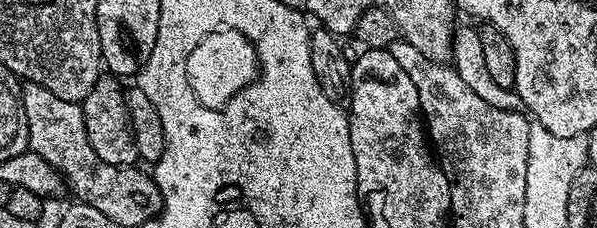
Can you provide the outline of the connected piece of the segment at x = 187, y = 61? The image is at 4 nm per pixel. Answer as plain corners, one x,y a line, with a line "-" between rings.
222,24
207,28
205,34
200,34
197,42
191,44
189,55
183,60
183,80
189,85
189,95
196,100
197,106
203,107
209,114
226,114
229,106
234,106
237,98
245,95
245,90
251,90
254,84
263,80
261,45
237,26

